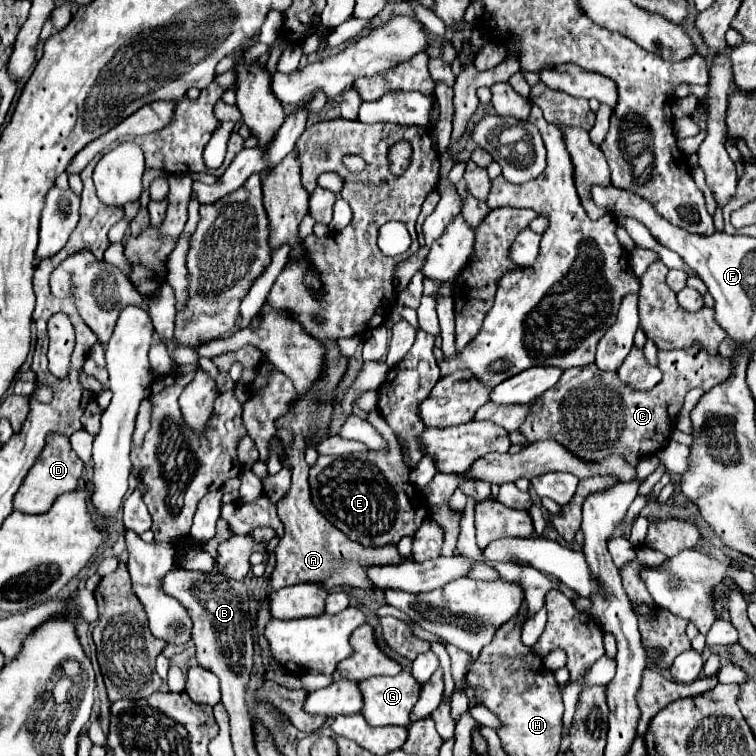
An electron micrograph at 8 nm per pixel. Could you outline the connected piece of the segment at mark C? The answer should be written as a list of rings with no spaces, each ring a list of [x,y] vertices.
[[[691,346],[691,348],[681,348],[681,350],[669,350],[669,352],[659,352],[659,368],[663,372],[663,380],[647,392],[637,392],[629,390],[615,374],[597,370],[595,364],[589,364],[585,368],[569,368],[561,374],[557,386],[549,388],[545,394],[535,398],[531,404],[531,412],[525,418],[525,422],[519,426],[521,434],[527,438],[527,442],[535,440],[557,440],[565,444],[573,454],[577,454],[583,460],[589,462],[599,462],[599,458],[605,458],[607,454],[621,454],[629,464],[637,466],[637,462],[643,456],[655,454],[657,450],[665,448],[669,442],[669,432],[675,426],[675,418],[683,406],[683,398],[691,388],[703,388],[709,392],[713,386],[725,382],[733,374],[733,364],[727,358],[713,356],[701,346]]]

